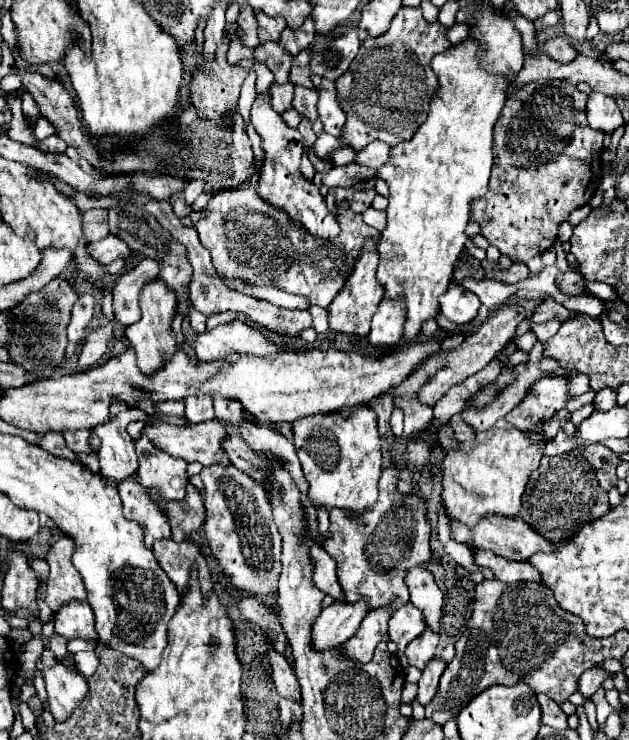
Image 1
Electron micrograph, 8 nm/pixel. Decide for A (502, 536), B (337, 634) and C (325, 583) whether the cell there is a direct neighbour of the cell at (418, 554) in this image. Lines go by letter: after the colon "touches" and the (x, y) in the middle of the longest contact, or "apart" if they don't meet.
A: apart
B: touches (360, 599)
C: touches (335, 571)

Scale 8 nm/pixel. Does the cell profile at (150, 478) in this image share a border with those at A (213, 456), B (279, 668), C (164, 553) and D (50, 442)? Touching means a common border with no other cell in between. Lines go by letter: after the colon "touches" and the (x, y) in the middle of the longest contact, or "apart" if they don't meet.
A: touches (163, 450)
B: apart
C: apart
D: apart

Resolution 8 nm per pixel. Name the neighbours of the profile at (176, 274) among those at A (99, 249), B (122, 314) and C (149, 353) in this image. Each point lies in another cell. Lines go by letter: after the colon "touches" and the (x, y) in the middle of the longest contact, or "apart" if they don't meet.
A: touches (121, 239)
B: touches (158, 260)
C: touches (169, 288)

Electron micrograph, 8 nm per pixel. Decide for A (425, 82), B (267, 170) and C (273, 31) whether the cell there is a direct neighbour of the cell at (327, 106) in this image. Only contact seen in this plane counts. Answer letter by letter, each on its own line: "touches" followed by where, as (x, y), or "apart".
A: touches (341, 107)
B: apart
C: apart

